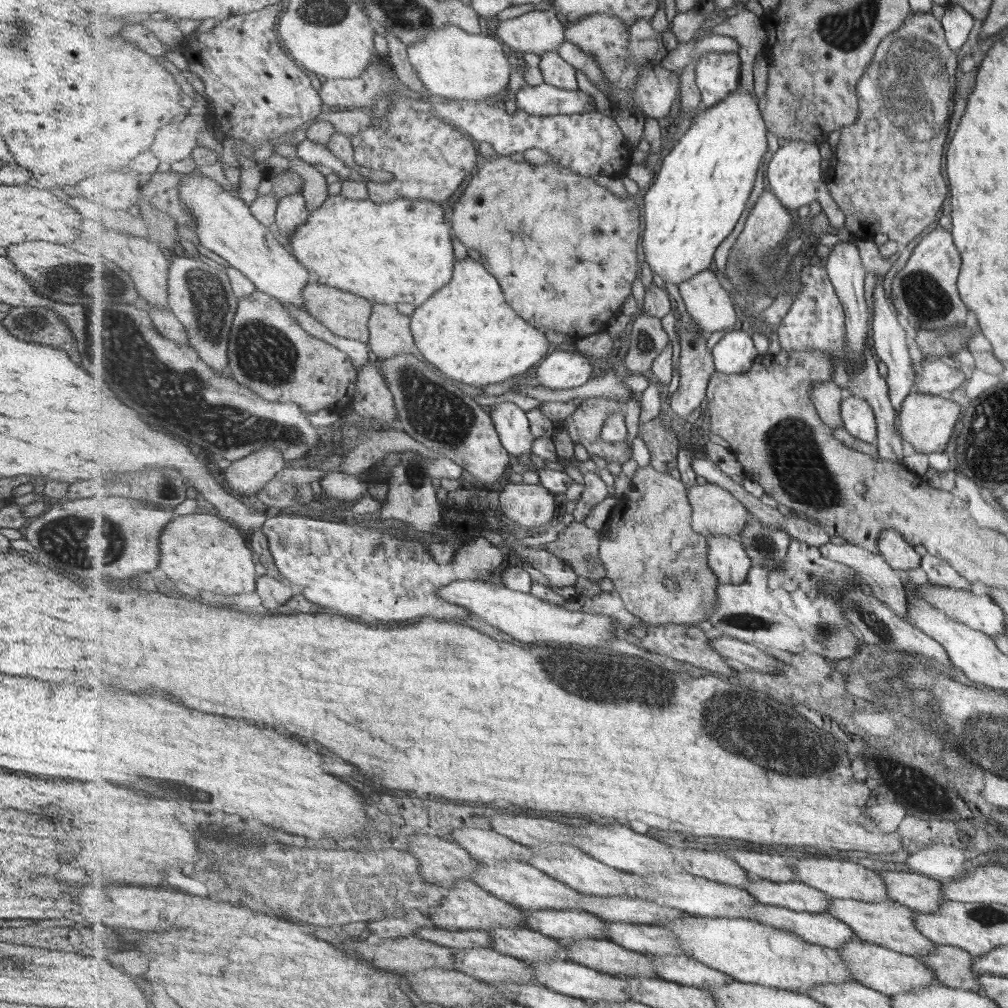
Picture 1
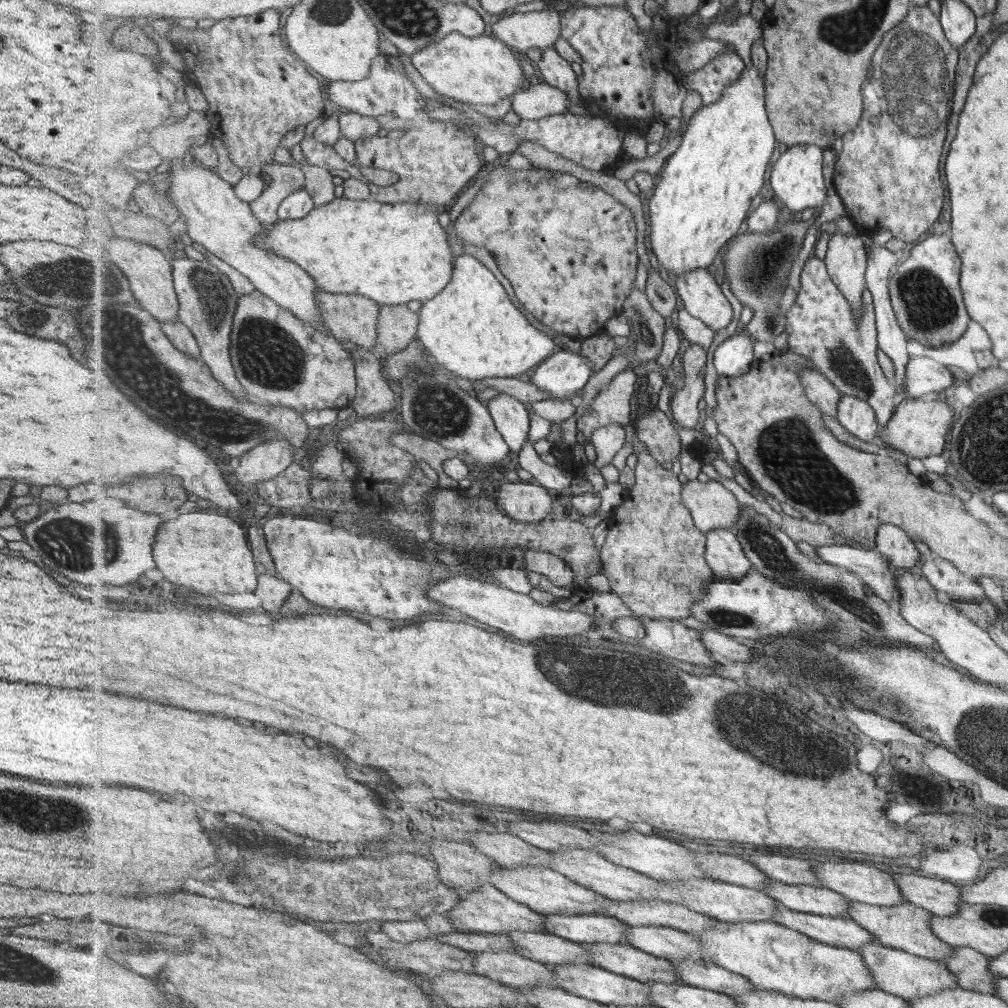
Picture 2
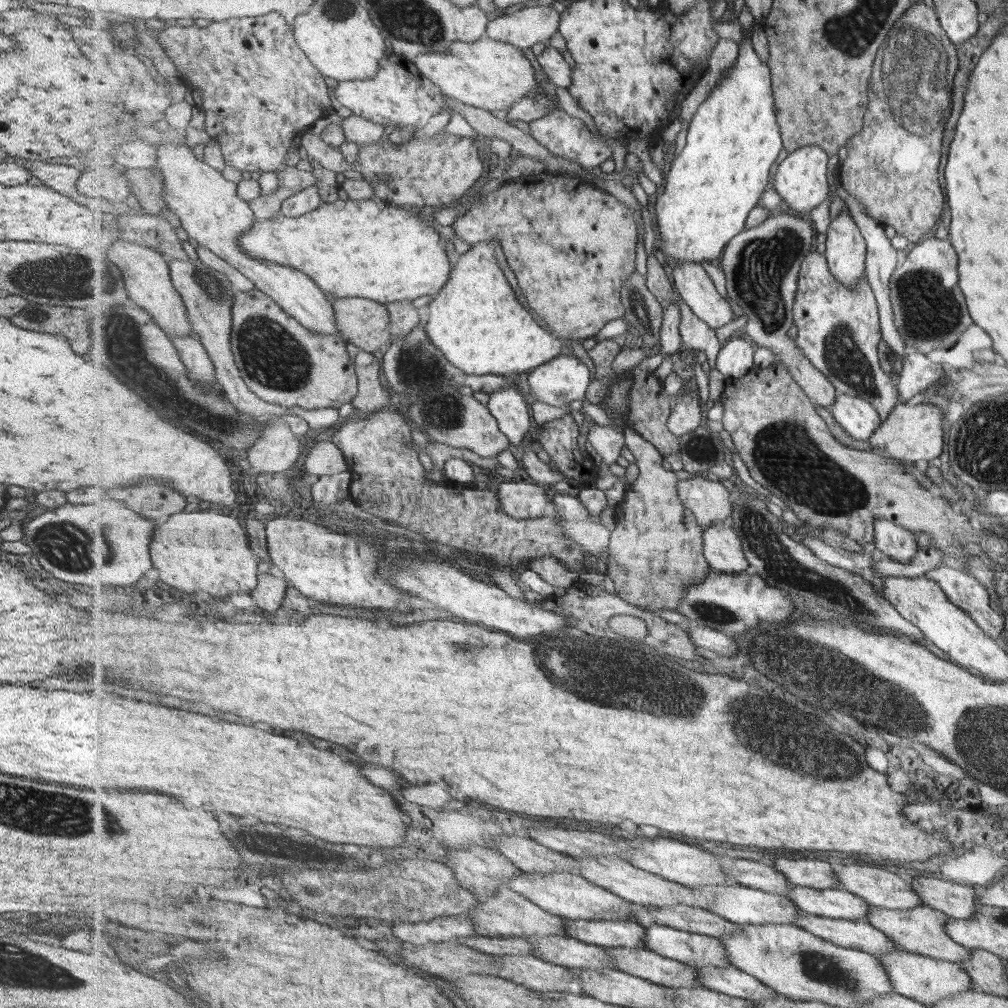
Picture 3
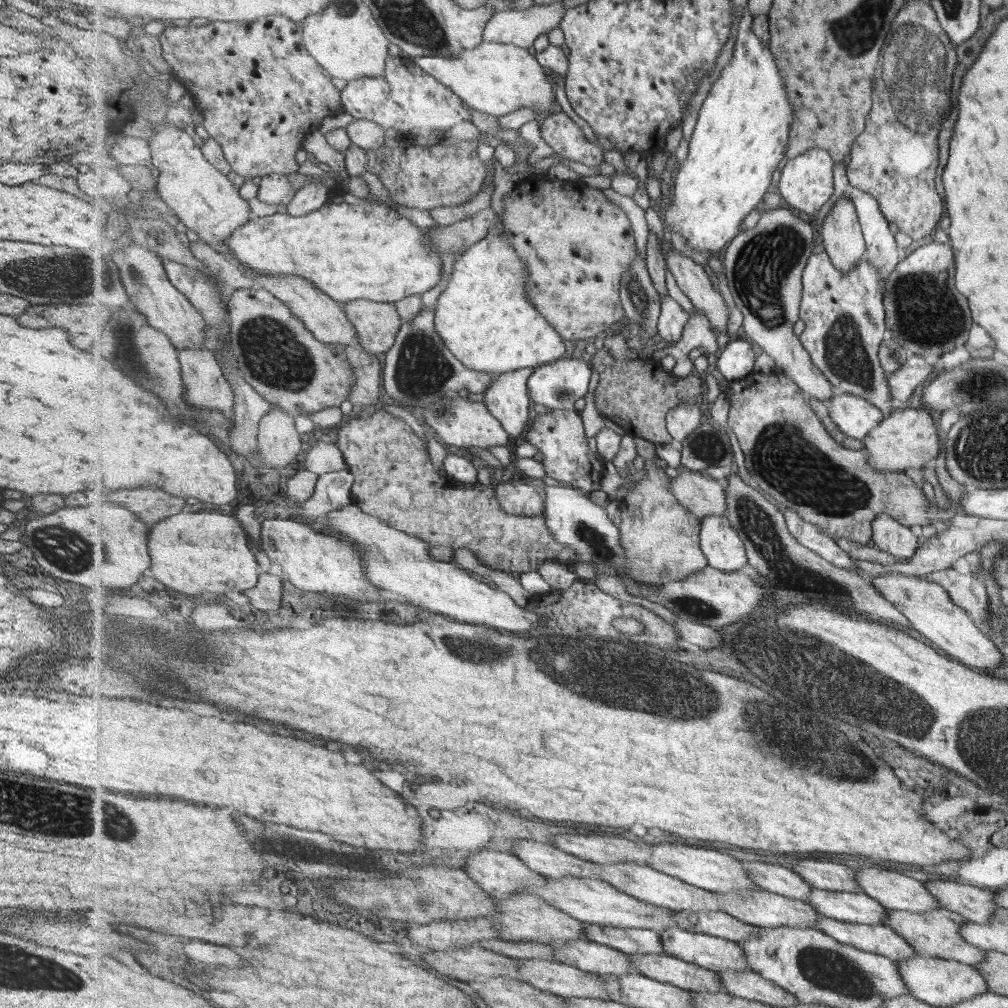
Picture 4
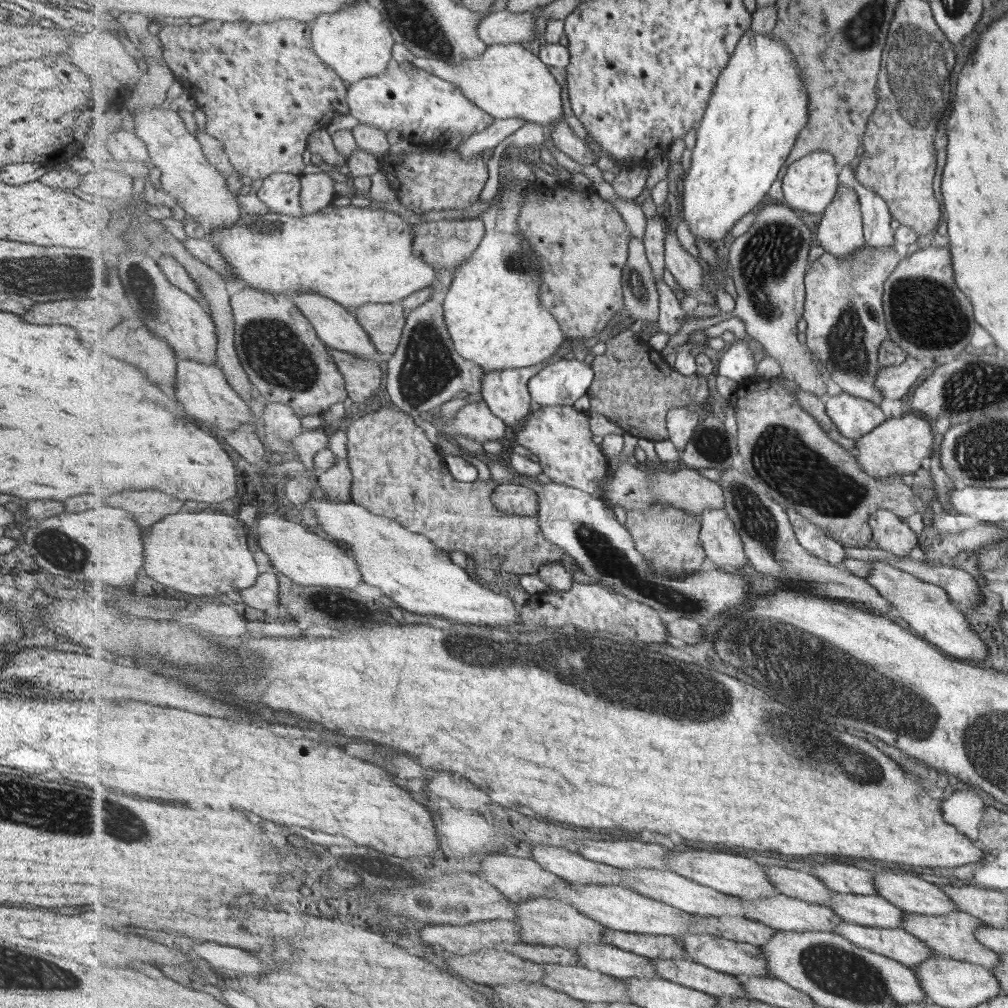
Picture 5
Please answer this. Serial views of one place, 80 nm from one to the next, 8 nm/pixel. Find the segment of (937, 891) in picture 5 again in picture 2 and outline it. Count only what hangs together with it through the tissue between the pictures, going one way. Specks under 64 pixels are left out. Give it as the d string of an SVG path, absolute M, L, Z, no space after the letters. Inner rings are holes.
M815 860L814 867L825 887L840 892L850 901L879 906L897 906L906 902L902 888L894 875L862 862L839 862L839 860Z

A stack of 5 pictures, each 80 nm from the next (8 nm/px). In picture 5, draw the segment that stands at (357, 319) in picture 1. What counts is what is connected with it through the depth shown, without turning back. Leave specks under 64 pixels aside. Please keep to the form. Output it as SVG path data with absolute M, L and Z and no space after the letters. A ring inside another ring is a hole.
M402 302L367 303L353 310L358 321L372 336L372 341L380 352L394 352L400 347L405 325L408 323L407 311Z

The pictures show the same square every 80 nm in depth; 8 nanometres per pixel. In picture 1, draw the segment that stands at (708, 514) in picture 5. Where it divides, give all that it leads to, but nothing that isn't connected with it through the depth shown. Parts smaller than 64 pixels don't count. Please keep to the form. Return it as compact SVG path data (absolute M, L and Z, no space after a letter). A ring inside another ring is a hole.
M715 535L708 538L709 566L718 577L720 584L743 584L753 568L752 557L745 551L744 543L739 538L727 535Z

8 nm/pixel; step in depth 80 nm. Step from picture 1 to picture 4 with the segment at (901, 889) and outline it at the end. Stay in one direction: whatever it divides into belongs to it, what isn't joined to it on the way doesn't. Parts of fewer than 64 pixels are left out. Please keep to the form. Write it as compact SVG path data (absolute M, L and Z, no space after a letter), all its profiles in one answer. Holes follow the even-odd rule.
M942 878L924 882L937 897L943 909L964 916L966 921L985 924L996 909L994 892L987 888L978 888L963 884L955 878Z

